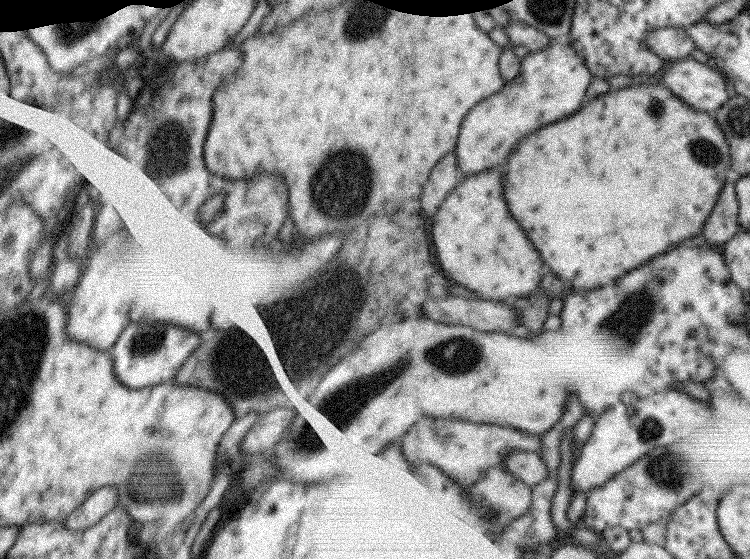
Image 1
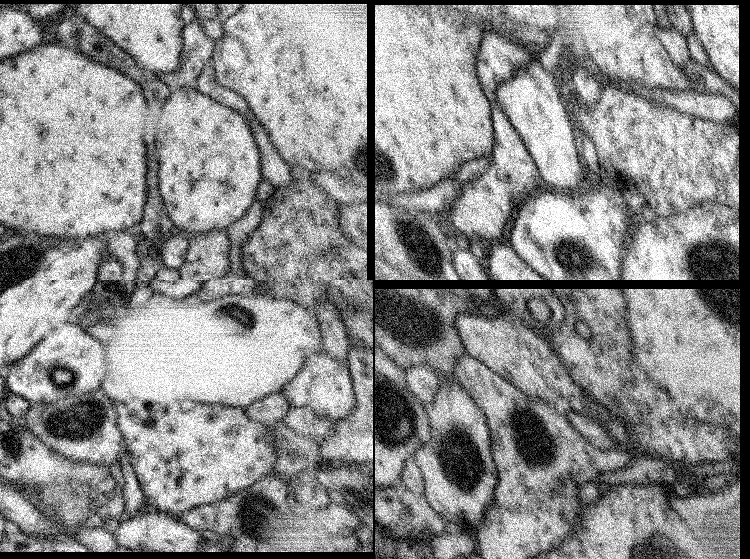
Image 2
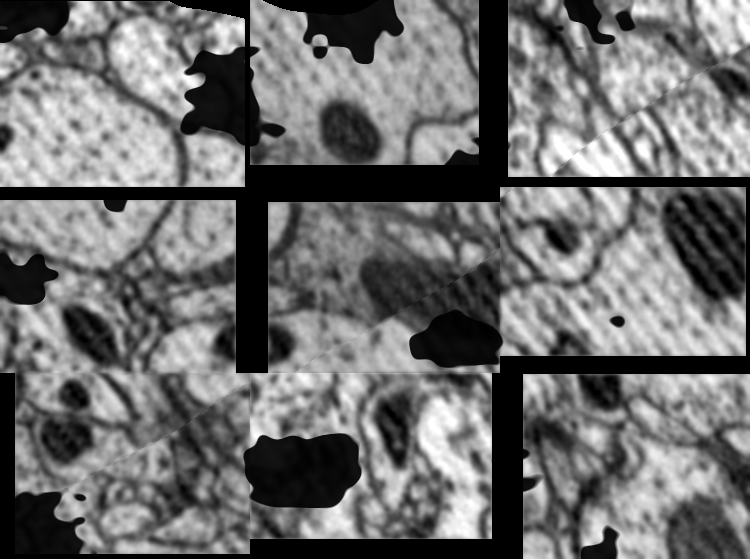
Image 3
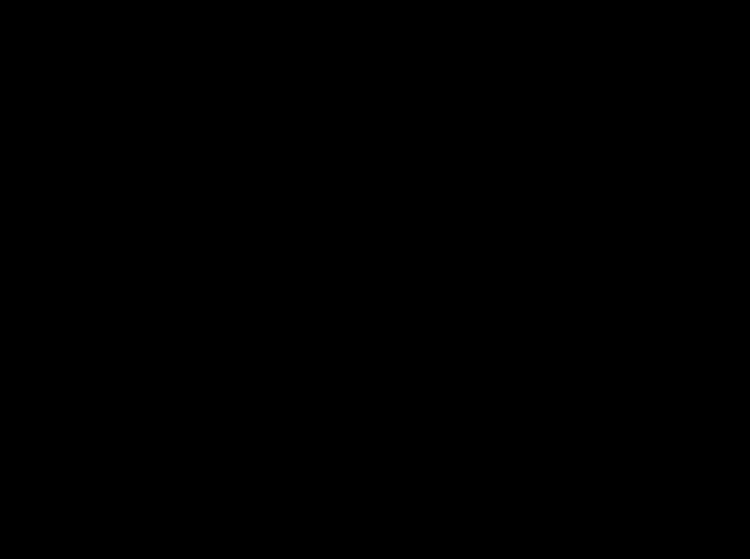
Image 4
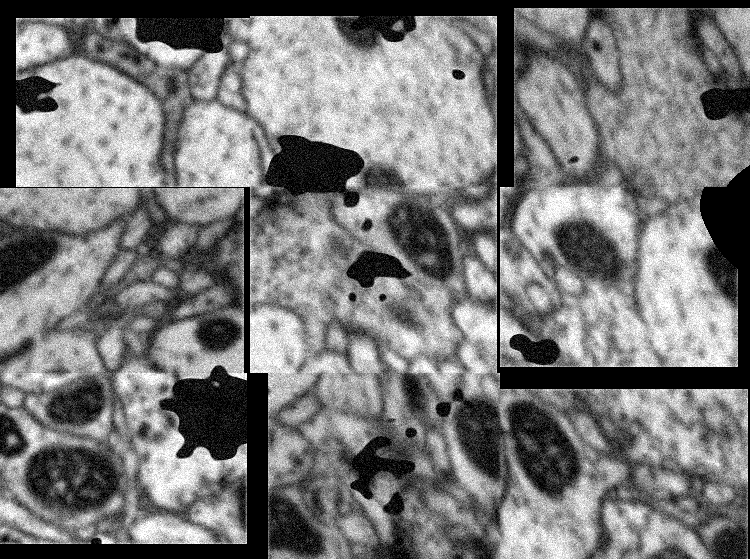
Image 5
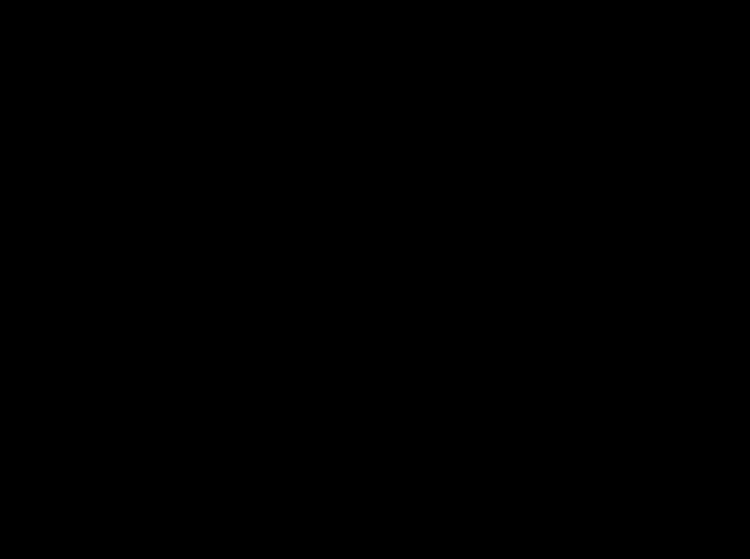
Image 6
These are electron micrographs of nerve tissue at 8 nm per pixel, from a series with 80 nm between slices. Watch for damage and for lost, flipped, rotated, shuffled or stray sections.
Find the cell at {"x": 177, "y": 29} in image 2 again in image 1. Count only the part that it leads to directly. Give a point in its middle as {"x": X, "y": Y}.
{"x": 553, "y": 84}

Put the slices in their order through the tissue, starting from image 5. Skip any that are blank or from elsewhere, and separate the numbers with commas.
5, 2, 3, 1

